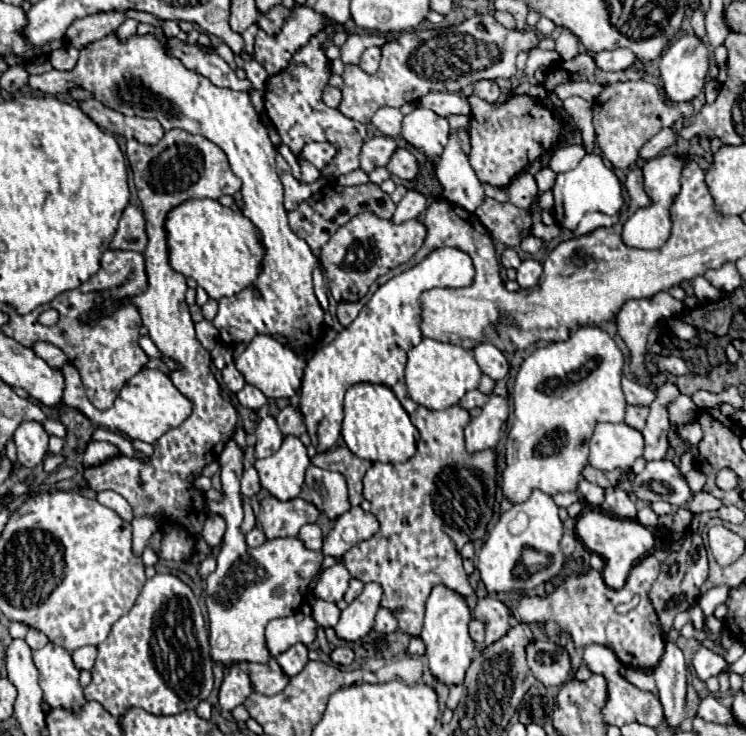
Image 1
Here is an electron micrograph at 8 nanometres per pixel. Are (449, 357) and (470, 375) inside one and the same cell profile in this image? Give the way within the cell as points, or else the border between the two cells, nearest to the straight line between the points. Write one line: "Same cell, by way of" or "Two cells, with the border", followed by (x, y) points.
Same cell, by way of (447, 370), (470, 373)

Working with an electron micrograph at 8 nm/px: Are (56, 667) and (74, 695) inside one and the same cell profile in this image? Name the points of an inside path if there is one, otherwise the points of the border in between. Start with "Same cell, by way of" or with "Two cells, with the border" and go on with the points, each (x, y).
Same cell, by way of (63, 683)

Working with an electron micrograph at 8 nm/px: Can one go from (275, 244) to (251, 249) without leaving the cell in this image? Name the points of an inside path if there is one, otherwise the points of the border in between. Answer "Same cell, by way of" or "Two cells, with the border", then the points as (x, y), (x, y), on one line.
Two cells, with the border (257, 289), (257, 277), (261, 274), (265, 248), (264, 244), (261, 243), (260, 230), (252, 224), (249, 218), (242, 214), (242, 211)

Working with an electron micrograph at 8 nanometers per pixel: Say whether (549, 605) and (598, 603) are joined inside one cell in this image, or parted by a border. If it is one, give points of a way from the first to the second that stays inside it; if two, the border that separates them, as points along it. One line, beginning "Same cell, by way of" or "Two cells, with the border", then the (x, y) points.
Same cell, by way of (593, 601)

